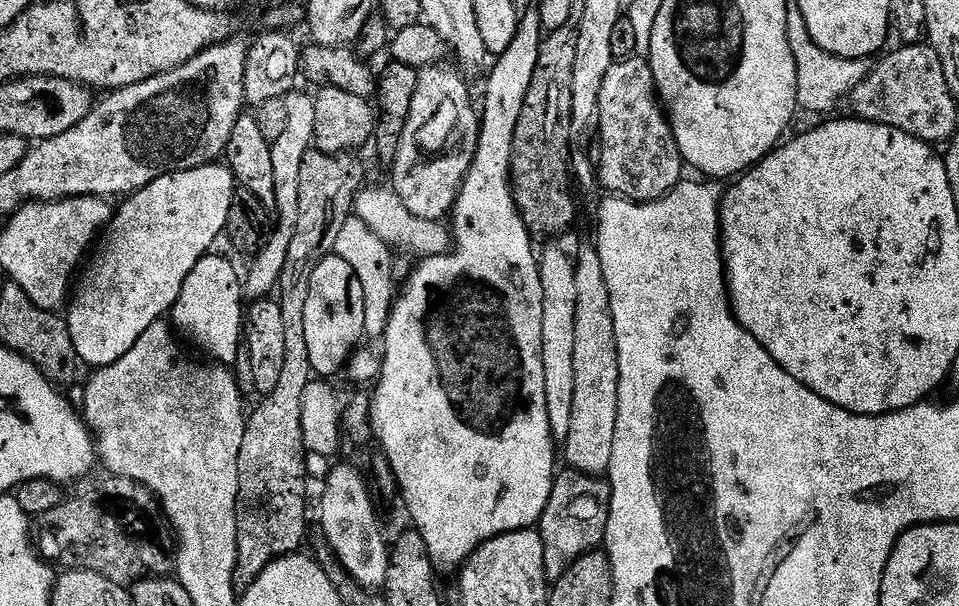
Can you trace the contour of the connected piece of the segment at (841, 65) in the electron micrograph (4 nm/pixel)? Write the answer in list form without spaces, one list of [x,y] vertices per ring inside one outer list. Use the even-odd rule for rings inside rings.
[[[795,6],[788,9],[786,30],[790,38],[790,50],[794,54],[794,66],[798,66],[798,105],[803,111],[804,108],[808,112],[830,111],[839,100],[847,101],[854,89],[868,76],[870,64],[867,59],[847,60],[846,58],[835,56],[826,50],[822,50],[822,46],[818,46],[818,42],[814,42],[814,38],[810,36],[810,30],[806,28],[806,18],[802,18],[802,10]]]

